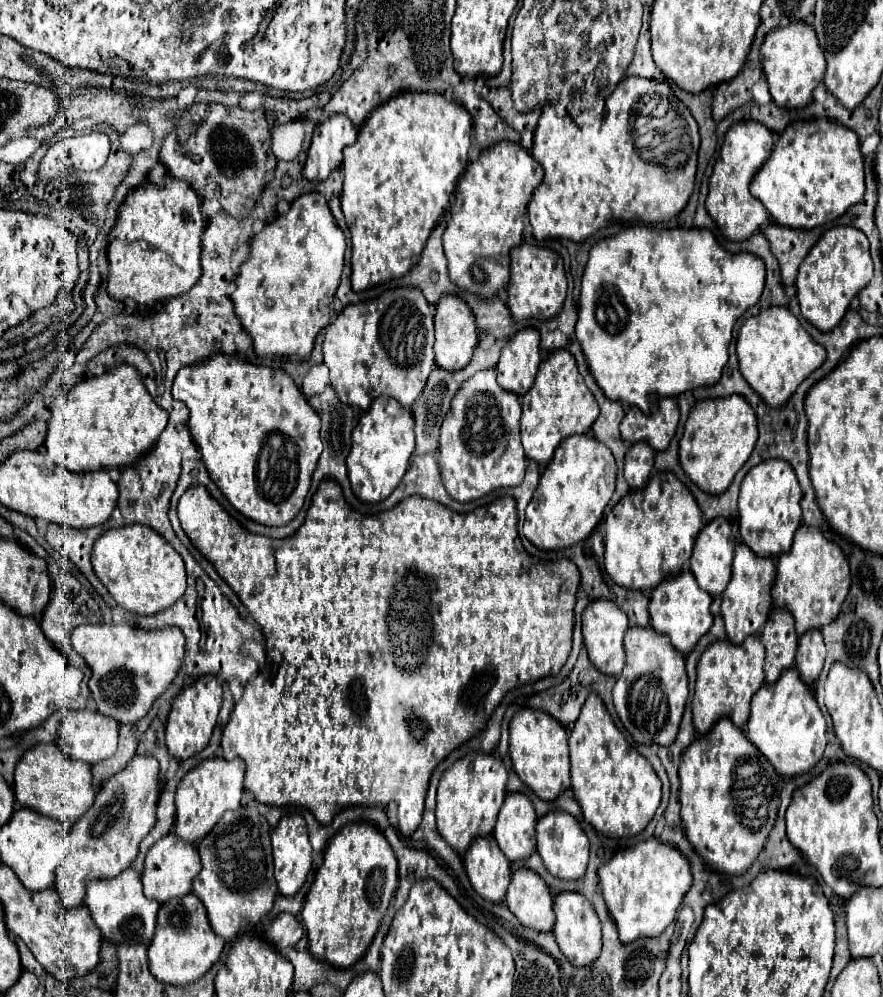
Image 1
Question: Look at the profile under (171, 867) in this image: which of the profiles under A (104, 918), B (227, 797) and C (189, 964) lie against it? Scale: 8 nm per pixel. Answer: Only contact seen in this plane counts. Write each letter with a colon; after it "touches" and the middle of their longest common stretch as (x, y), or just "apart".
A: touches (143, 892)
B: touches (181, 838)
C: touches (176, 897)

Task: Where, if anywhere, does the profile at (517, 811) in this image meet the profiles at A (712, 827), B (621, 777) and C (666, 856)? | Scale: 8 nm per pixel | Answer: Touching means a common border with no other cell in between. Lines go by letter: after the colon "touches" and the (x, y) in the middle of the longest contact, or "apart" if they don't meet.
A: apart
B: apart
C: apart

